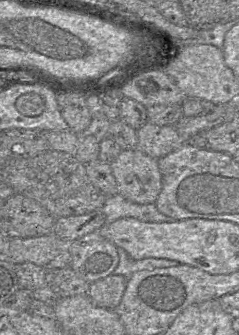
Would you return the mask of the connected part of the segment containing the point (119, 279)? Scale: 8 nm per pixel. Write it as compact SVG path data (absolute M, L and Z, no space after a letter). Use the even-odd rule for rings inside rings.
M111 274L90 283L87 295L98 307L116 310L127 286L128 278Z

